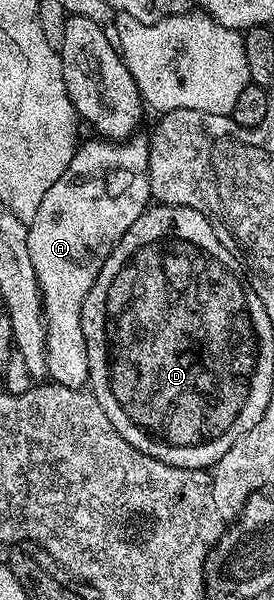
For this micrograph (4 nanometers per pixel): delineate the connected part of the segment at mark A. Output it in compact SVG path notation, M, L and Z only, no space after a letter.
M148 137L96 141L78 145L67 172L51 184L39 212L27 223L27 252L35 264L41 307L45 309L47 374L56 385L76 390L89 386L87 340L83 336L85 297L113 247L151 202Z

